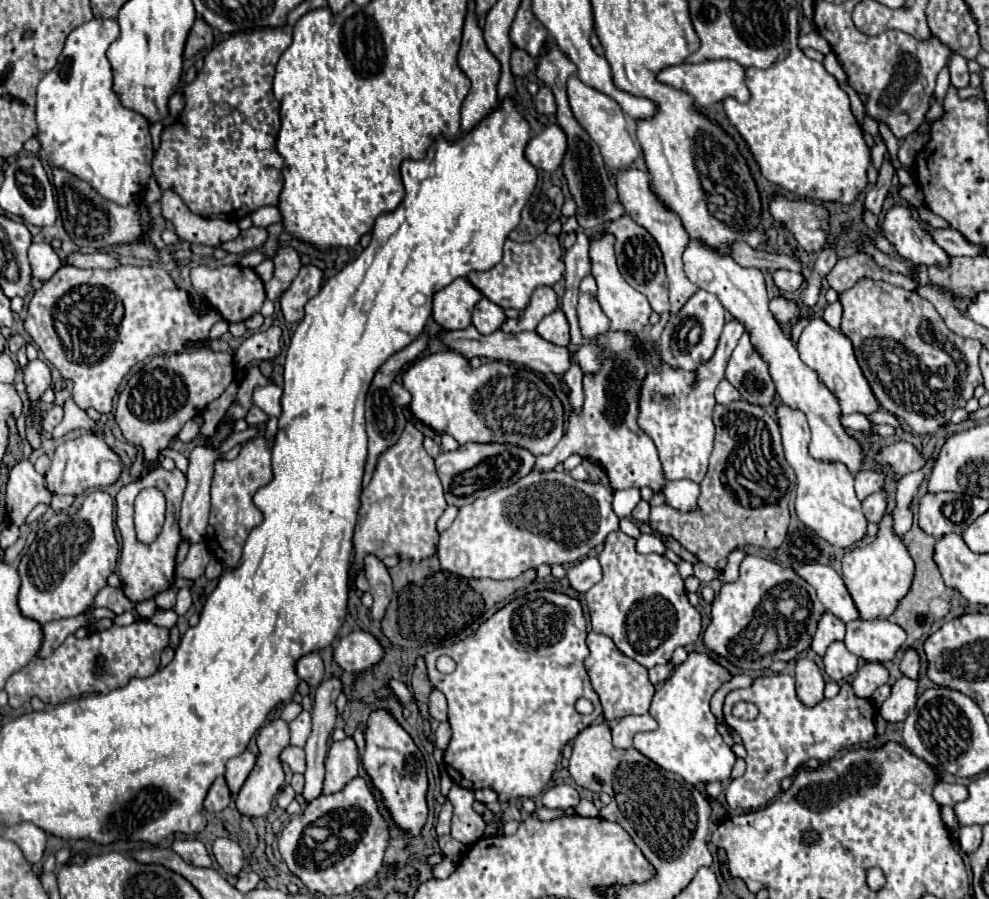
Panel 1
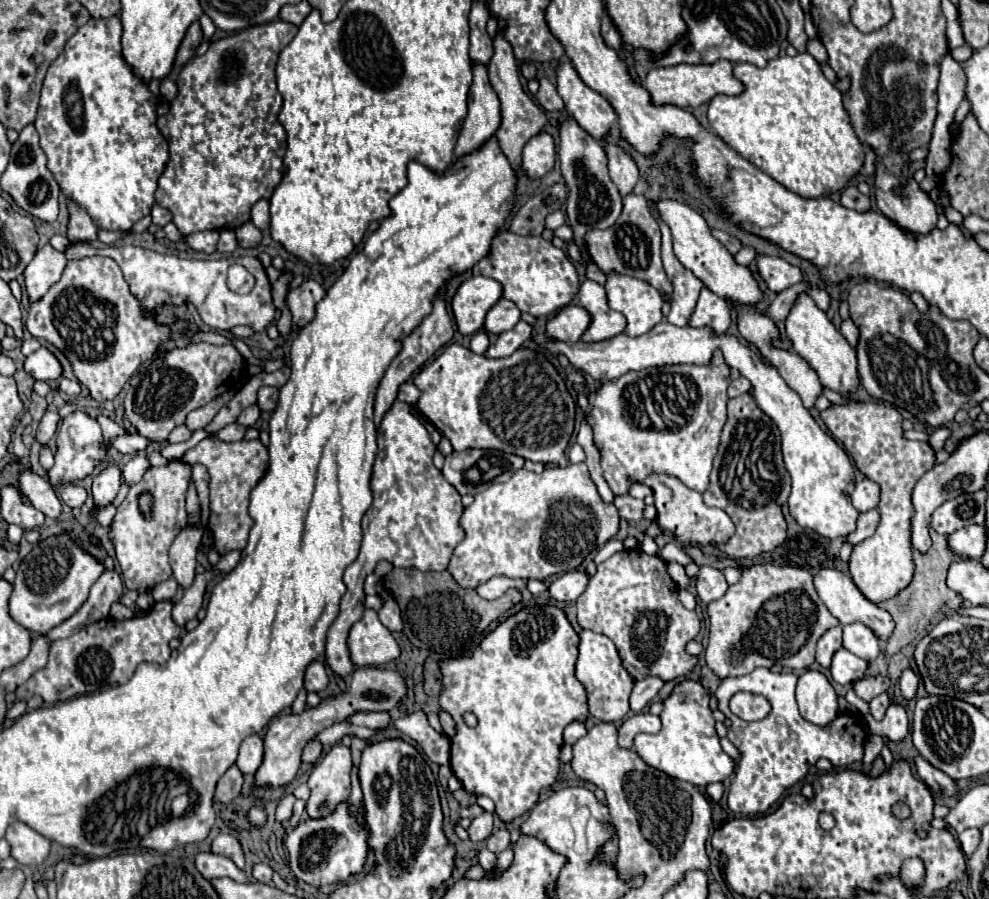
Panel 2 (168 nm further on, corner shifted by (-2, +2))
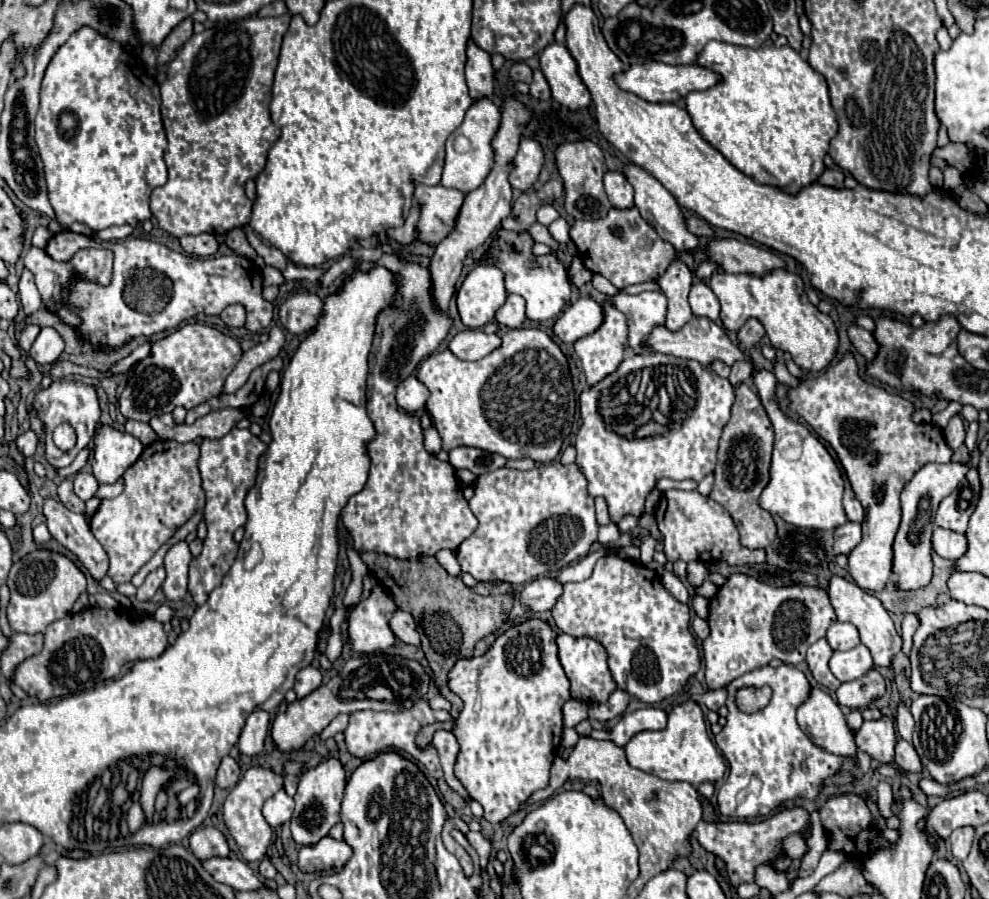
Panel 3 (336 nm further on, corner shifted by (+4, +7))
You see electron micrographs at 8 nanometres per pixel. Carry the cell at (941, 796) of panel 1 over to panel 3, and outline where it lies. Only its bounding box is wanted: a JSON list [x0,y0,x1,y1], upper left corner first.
[896,740,924,774]

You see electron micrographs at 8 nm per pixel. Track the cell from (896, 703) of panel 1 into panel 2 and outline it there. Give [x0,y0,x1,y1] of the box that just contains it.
[863,703,908,743]

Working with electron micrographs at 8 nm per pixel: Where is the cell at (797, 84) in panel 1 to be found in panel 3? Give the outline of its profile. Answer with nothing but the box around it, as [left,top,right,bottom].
[686,42,838,196]

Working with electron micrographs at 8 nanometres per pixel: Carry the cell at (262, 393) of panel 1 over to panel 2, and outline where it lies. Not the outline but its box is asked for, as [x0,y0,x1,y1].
[258,387,278,411]

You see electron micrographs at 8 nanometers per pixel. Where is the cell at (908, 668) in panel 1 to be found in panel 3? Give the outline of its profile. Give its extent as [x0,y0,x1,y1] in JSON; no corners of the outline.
[896,702,914,740]

